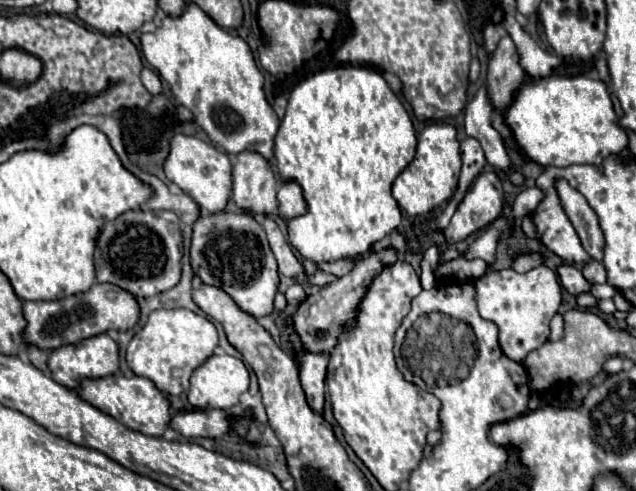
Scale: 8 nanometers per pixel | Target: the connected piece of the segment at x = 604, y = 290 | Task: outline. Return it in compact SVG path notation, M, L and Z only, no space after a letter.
M593 284L591 290L589 290L597 300L603 300L603 298L613 298L617 294L617 290L609 284Z

